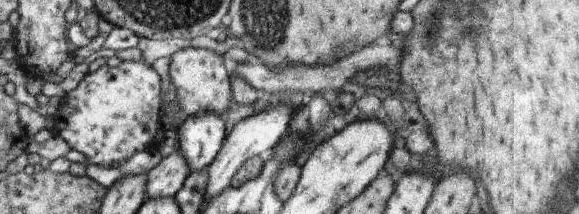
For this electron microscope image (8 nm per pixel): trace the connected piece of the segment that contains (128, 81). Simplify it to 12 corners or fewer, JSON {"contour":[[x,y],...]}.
{"contour":[[142,61],[87,72],[52,115],[89,165],[157,147],[160,78]]}

